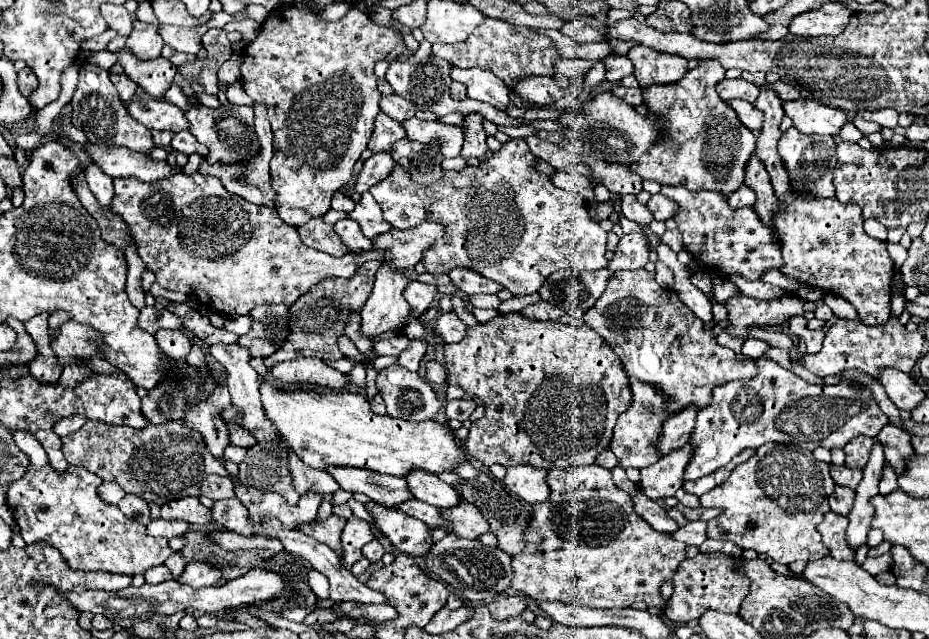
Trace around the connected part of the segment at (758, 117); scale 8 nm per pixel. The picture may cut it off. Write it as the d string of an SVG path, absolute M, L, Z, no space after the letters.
M727 99L725 101L739 117L739 121L749 127L749 129L761 129L761 123L763 123L763 113L757 111L751 103L743 101L743 99Z

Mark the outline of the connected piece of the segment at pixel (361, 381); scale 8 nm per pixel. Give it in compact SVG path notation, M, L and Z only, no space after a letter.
M352 360L355 365L352 369L352 371L349 374L349 379L356 383L361 388L367 388L366 383L366 370L361 362L356 362Z

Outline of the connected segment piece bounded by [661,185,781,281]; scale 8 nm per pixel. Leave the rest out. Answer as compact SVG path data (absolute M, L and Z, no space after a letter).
M665 185L661 195L677 201L681 211L675 215L679 233L683 235L687 251L701 265L707 265L709 271L721 277L731 273L743 275L747 281L761 277L767 267L781 267L781 247L773 231L765 227L753 207L731 209L721 191L689 191L685 187Z

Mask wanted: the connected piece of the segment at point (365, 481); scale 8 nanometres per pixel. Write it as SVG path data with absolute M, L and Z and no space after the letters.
M331 467L329 473L339 481L341 489L345 491L357 491L365 493L373 501L395 507L399 503L405 503L413 499L413 493L407 487L407 481L401 477L389 477L389 475L377 475L375 471L365 469L353 469L353 467Z

